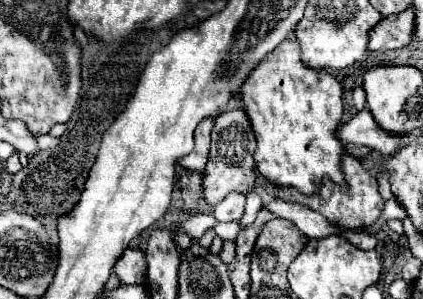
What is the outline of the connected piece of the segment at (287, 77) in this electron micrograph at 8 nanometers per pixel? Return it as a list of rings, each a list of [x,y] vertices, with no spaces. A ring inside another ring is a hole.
[[[297,40],[281,42],[271,54],[267,54],[267,58],[263,58],[251,70],[251,74],[241,86],[241,102],[257,138],[257,150],[253,154],[257,162],[257,170],[271,184],[291,186],[303,194],[315,194],[325,176],[337,184],[345,184],[341,172],[343,144],[335,138],[335,130],[341,124],[341,116],[343,116],[341,96],[343,96],[343,88],[331,74],[323,70],[313,70],[303,64]]]

